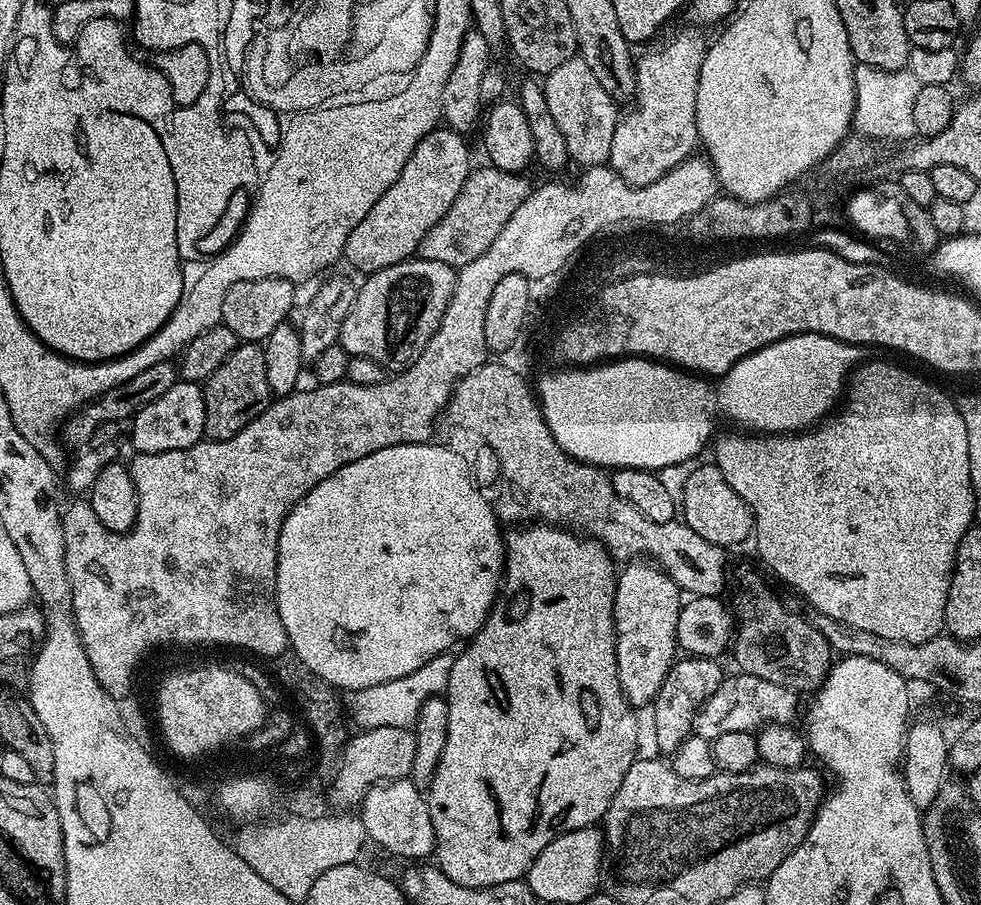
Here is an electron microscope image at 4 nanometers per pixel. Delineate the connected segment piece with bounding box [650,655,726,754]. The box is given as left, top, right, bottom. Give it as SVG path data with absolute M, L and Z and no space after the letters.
M685 655L677 659L666 674L662 690L658 690L655 700L650 705L652 732L656 735L657 746L665 754L676 752L685 738L693 735L697 708L704 704L706 698L710 698L710 694L714 694L714 690L718 690L726 675L726 669L720 663L719 659L710 656Z

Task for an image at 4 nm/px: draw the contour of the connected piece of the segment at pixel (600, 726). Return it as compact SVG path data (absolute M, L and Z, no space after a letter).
M532 522L527 526L513 528L516 529L506 536L507 564L502 577L502 587L496 603L492 606L492 612L484 625L455 653L452 662L446 689L446 748L442 750L436 777L426 790L430 822L434 826L436 839L435 863L440 872L446 874L446 878L450 878L450 882L474 889L489 888L502 882L521 879L534 862L534 858L538 858L538 854L542 854L542 850L546 850L546 846L550 846L554 838L579 828L599 825L614 794L618 794L618 786L622 786L622 778L626 778L626 770L630 770L630 766L638 758L636 747L640 744L637 713L624 697L618 680L616 631L612 617L618 572L612 557L599 540L565 530L560 526Z

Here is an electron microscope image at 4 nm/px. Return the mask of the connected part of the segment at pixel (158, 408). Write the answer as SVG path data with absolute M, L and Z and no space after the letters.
M177 382L166 394L138 409L130 420L132 444L137 453L162 454L166 450L182 450L199 444L204 436L204 389L200 384Z

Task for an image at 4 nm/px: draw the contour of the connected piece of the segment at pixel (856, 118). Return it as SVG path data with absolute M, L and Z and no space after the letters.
M857 63L854 67L854 114L852 115L853 129L865 140L883 142L882 140L900 140L908 142L916 136L914 126L914 98L918 98L920 89L918 78L907 70L887 72L874 66Z

